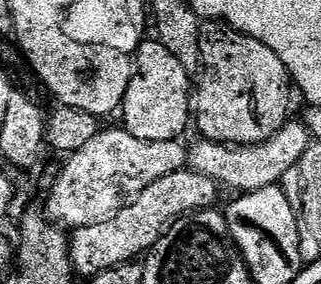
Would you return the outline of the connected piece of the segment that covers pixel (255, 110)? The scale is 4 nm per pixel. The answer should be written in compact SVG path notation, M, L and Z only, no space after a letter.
M209 20L202 25L201 35L199 36L199 52L201 60L200 69L205 69L201 74L201 87L199 85L195 90L195 124L197 120L197 130L202 139L206 142L224 142L227 146L254 146L260 142L271 140L271 136L275 136L284 128L286 122L290 121L289 114L289 90L291 91L291 79L287 68L283 64L283 60L279 60L279 56L275 56L275 52L271 52L271 48L267 48L267 44L259 44L259 40L255 40L251 36L247 36L243 32L239 32L235 28L231 28L225 22Z

